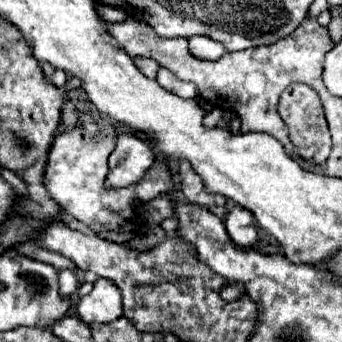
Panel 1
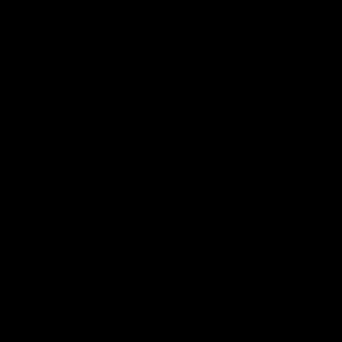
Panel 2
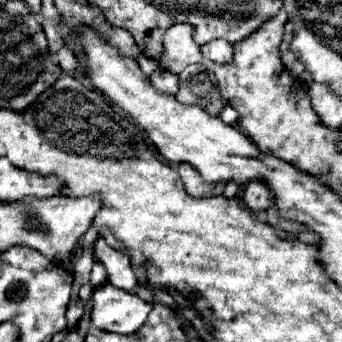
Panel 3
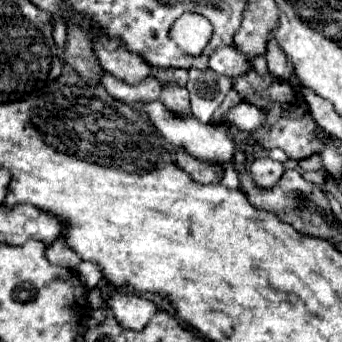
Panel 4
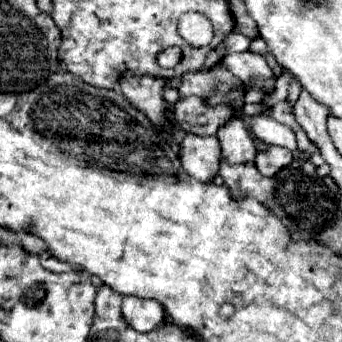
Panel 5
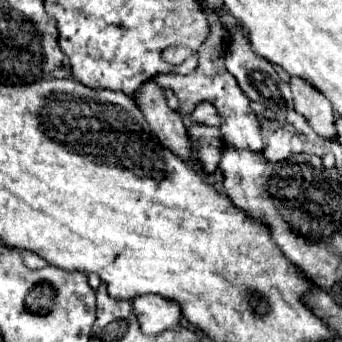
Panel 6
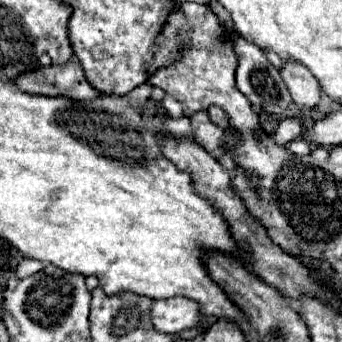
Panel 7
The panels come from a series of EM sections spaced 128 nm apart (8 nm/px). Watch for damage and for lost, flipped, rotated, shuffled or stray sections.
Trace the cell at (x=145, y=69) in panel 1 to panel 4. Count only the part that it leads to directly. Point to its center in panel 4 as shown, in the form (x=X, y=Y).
(x=176, y=98)

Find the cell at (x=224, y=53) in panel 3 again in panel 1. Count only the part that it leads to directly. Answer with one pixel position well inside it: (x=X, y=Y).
(x=205, y=48)

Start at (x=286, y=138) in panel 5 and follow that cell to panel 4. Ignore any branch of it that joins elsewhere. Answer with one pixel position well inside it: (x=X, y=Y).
(x=246, y=117)

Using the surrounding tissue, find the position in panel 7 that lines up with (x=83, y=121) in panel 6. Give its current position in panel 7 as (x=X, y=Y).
(x=83, y=121)

